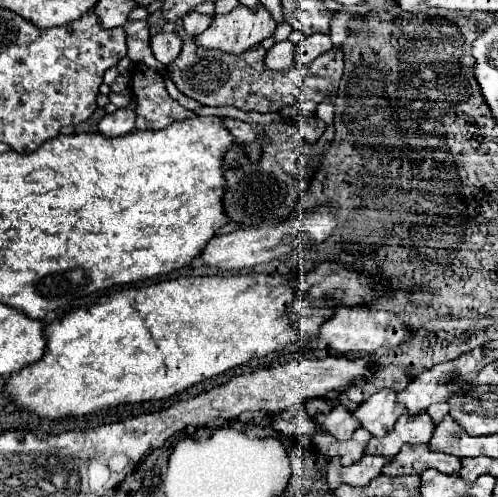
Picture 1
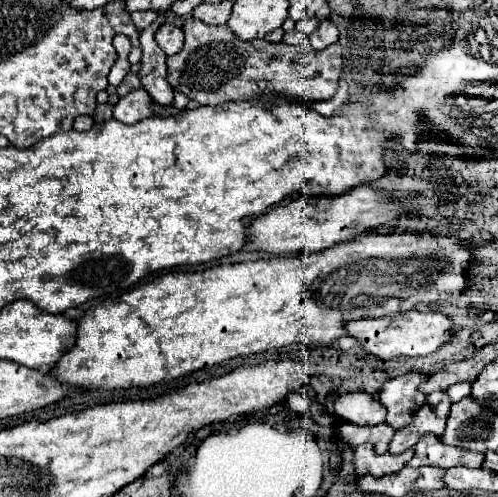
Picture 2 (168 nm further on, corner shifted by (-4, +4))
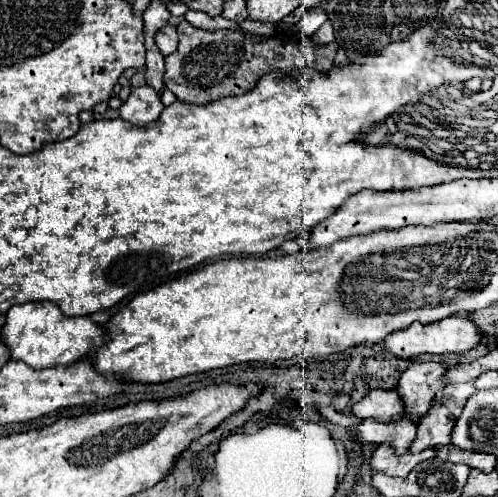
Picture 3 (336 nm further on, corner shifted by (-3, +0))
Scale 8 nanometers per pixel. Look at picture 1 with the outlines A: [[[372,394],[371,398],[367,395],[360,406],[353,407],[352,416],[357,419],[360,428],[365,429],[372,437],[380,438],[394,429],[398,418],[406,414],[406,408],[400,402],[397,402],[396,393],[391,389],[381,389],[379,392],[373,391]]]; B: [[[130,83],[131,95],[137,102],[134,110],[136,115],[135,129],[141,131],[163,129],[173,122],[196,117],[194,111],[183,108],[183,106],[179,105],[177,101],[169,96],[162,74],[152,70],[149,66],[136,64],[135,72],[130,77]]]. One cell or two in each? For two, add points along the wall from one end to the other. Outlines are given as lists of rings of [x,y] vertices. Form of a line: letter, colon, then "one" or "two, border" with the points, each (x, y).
A: one
B: one

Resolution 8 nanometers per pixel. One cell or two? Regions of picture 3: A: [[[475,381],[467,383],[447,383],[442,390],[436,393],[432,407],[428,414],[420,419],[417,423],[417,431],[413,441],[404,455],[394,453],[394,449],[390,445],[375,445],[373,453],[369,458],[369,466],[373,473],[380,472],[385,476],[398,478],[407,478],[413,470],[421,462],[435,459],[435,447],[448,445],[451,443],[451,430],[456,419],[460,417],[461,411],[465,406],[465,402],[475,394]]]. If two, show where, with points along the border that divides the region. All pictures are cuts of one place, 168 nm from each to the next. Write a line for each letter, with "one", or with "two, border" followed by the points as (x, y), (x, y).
A: two, border (434, 448), (426, 447), (415, 453), (407, 453)

